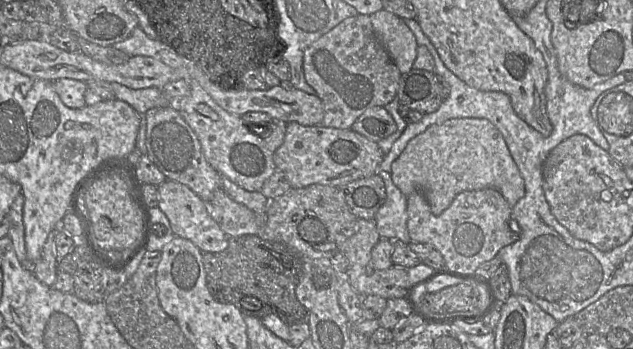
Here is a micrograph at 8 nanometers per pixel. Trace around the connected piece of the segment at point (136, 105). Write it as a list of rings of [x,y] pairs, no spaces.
[[[112,82],[111,86],[116,99],[126,102],[140,115],[145,115],[152,108],[168,105],[161,89],[155,87],[131,89],[117,82]]]

